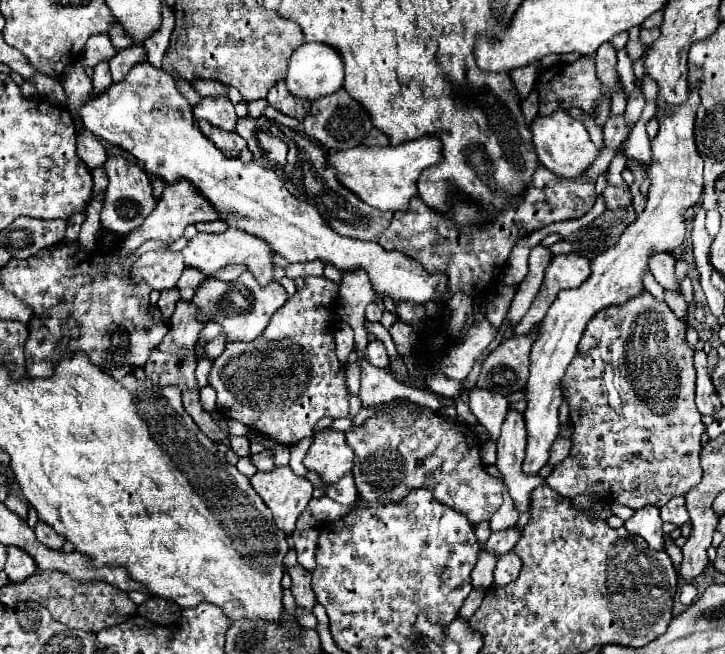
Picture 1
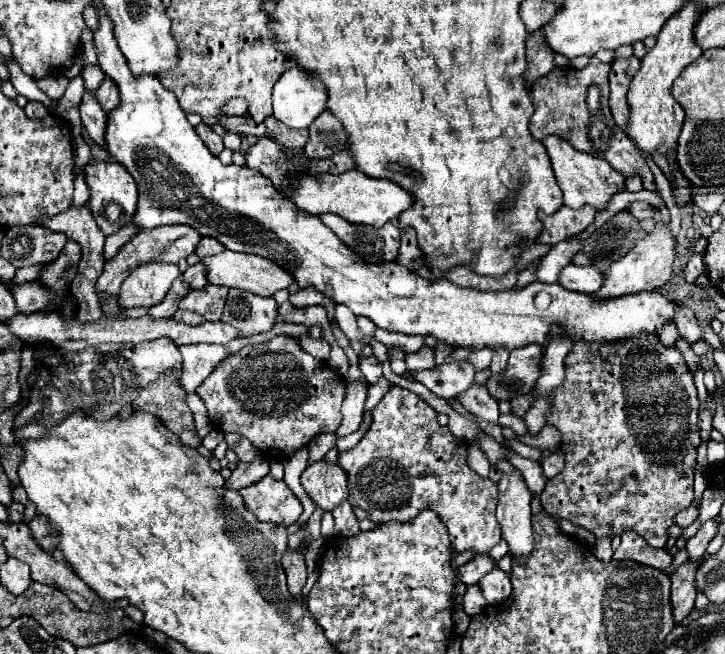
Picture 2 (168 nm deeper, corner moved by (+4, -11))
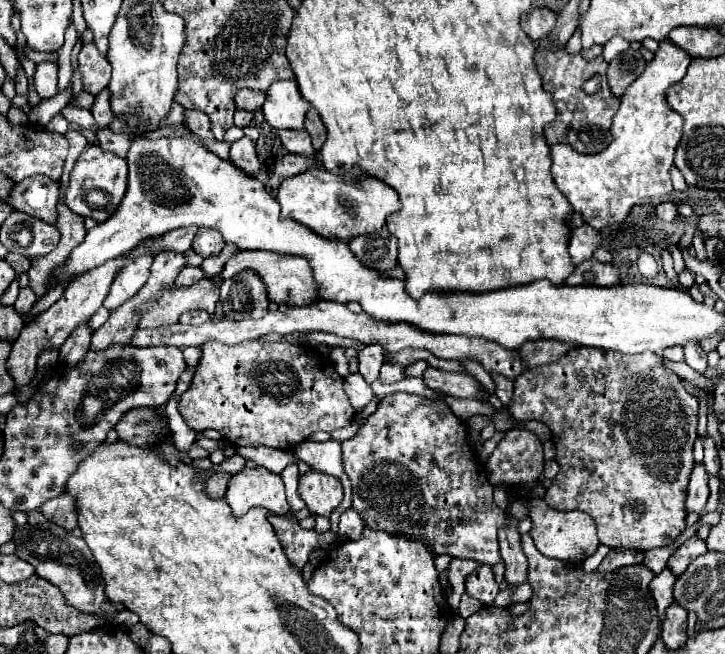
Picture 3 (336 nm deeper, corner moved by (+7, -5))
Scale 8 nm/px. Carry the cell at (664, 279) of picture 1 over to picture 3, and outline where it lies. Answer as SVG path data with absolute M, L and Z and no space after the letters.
M686 345L684 347L684 353L686 353L686 363L696 373L704 373L708 369L708 365L706 365L706 353L698 345Z

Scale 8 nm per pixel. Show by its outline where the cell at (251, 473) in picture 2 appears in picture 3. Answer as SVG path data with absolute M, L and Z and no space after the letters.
M216 473L212 475L206 483L204 483L204 493L212 499L218 499L218 497L224 497L226 493L226 483L228 483L228 473Z

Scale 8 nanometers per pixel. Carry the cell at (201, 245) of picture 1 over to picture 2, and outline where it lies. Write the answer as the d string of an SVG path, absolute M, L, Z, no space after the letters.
M229 249L221 251L221 255L211 255L201 259L201 265L207 271L207 279L213 285L227 285L227 287L235 287L235 289L245 289L251 291L259 297L271 297L275 291L285 289L293 283L293 275L289 275L287 271L283 271L277 263L259 257L259 255L245 255L245 253L233 253Z

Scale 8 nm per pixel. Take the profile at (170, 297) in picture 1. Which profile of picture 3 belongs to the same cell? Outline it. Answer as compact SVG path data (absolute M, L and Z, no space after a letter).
M184 267L182 269L182 273L176 277L176 285L194 285L196 281L200 281L200 279L204 279L206 275L202 273L202 269L200 267Z

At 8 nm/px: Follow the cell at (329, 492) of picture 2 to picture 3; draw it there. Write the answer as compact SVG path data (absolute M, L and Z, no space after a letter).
M312 469L306 475L300 475L298 495L312 515L330 517L332 511L342 503L344 489L338 477Z

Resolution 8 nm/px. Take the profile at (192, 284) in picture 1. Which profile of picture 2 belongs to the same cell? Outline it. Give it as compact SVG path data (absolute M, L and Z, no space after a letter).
M201 263L187 267L187 271L183 273L183 279L185 279L185 283L189 283L191 289L201 289L201 287L205 287L205 285L207 285L205 267L201 267Z

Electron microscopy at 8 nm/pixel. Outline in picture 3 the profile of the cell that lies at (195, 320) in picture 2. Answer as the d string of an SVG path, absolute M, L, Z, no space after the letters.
M186 311L180 321L186 323L186 325L200 325L200 323L206 323L210 319L210 315L206 311Z

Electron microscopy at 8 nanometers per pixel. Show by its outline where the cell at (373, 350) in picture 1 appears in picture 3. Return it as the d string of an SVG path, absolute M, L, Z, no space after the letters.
M366 345L358 353L358 363L360 363L360 375L366 379L366 383L374 383L384 363L384 349L380 345Z

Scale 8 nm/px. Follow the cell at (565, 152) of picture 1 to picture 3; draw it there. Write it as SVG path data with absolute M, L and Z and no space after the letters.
M668 39L660 41L660 47L656 51L656 57L646 65L644 73L626 89L622 95L622 103L618 113L614 115L614 141L596 155L582 155L576 153L570 145L552 145L552 177L558 189L566 195L566 199L572 203L576 213L582 213L582 219L586 225L592 225L594 229L604 229L612 223L622 223L634 205L638 205L642 199L648 197L662 197L672 193L672 181L670 181L670 169L674 165L674 151L678 141L682 139L682 117L674 113L666 103L666 89L672 87L676 81L680 81L686 75L686 69L690 65L690 57L686 51L672 45Z

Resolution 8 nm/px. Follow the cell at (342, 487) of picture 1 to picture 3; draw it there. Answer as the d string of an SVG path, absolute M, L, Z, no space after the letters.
M346 509L346 511L340 515L338 527L340 527L338 535L340 535L342 541L356 541L356 537L362 535L364 523L362 523L360 515L358 515L354 509Z

